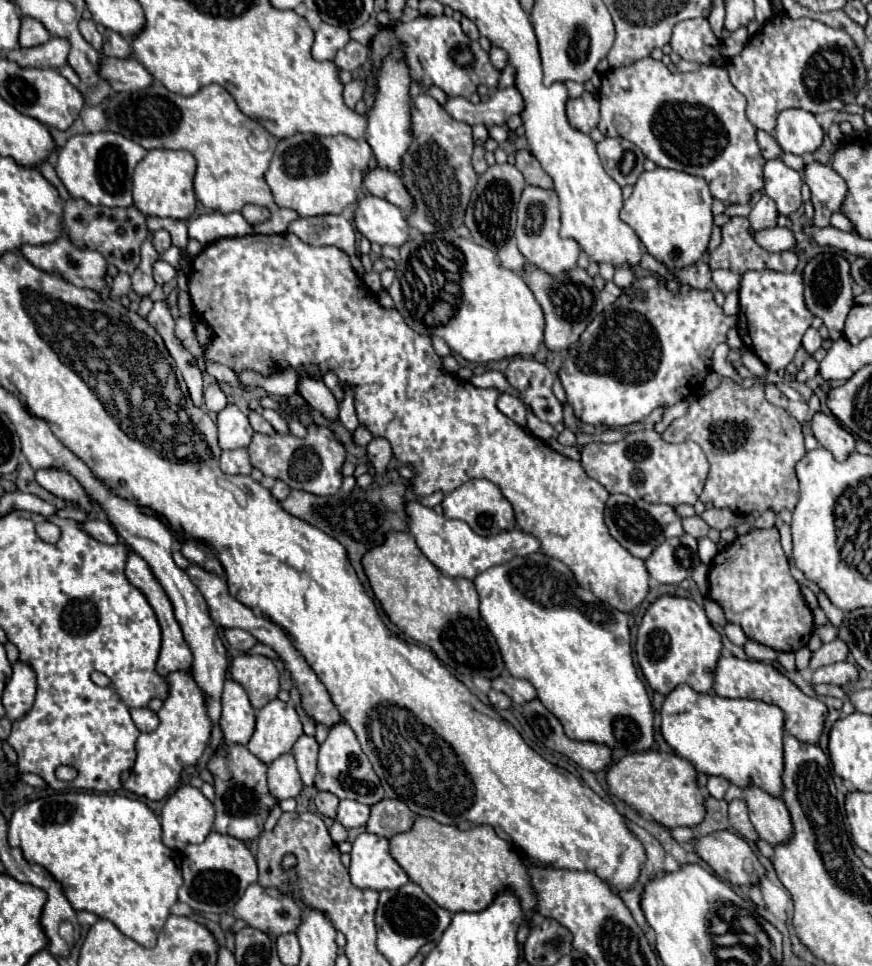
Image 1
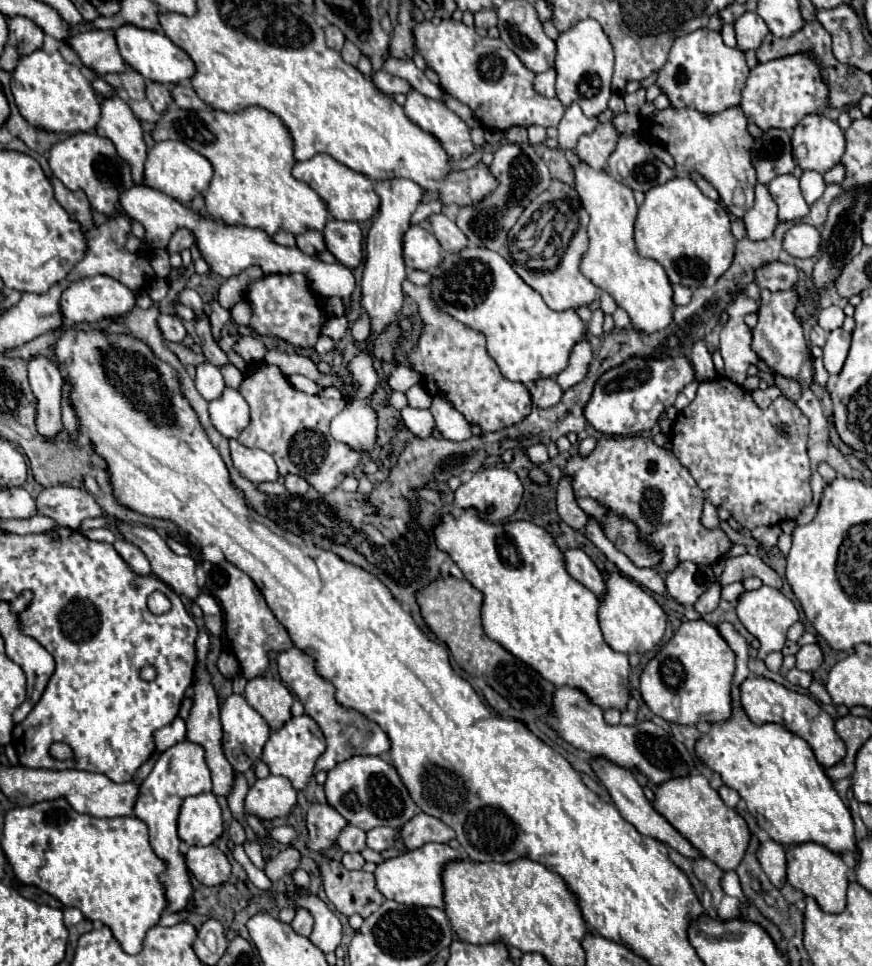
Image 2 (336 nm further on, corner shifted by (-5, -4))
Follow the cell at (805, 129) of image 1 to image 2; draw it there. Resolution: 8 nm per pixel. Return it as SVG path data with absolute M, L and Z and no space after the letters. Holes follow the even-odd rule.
M808 114L792 130L794 158L802 170L828 172L840 162L844 148L844 132L826 116Z

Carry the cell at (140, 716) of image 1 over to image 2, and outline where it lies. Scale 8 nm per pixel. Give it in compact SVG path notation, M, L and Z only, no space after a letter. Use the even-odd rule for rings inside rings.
M176 718L174 722L170 722L168 726L160 728L158 732L154 732L154 744L156 744L156 752L164 752L166 748L182 742L186 738L186 724L182 718Z

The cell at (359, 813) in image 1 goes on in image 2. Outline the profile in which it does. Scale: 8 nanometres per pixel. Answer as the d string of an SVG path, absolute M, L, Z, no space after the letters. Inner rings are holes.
M378 826L378 828L372 828L370 832L366 832L366 844L376 852L390 848L394 844L394 838L396 838L396 830L386 828L386 826Z

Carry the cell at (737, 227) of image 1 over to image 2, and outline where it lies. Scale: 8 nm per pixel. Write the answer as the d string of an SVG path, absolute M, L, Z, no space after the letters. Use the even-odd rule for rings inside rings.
M780 260L764 264L756 272L756 284L760 288L768 288L772 292L776 292L776 290L788 290L796 282L798 282L798 270L796 270L796 266L784 264Z

